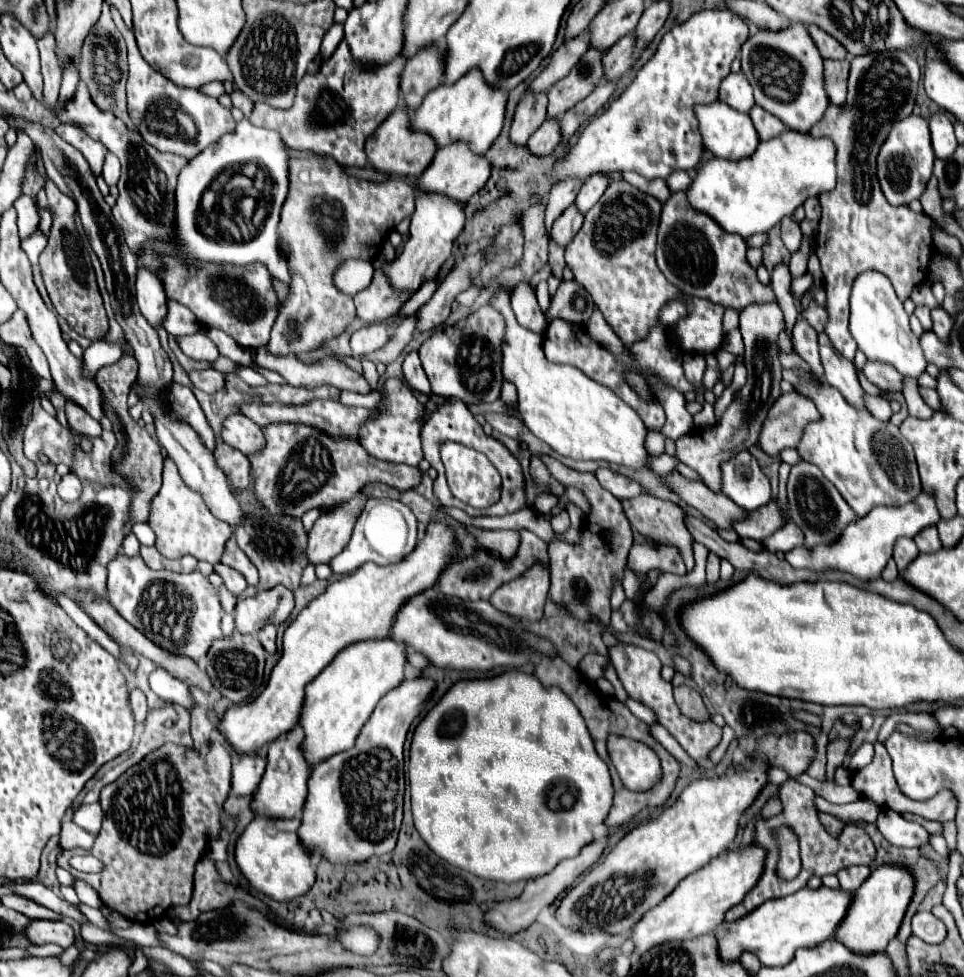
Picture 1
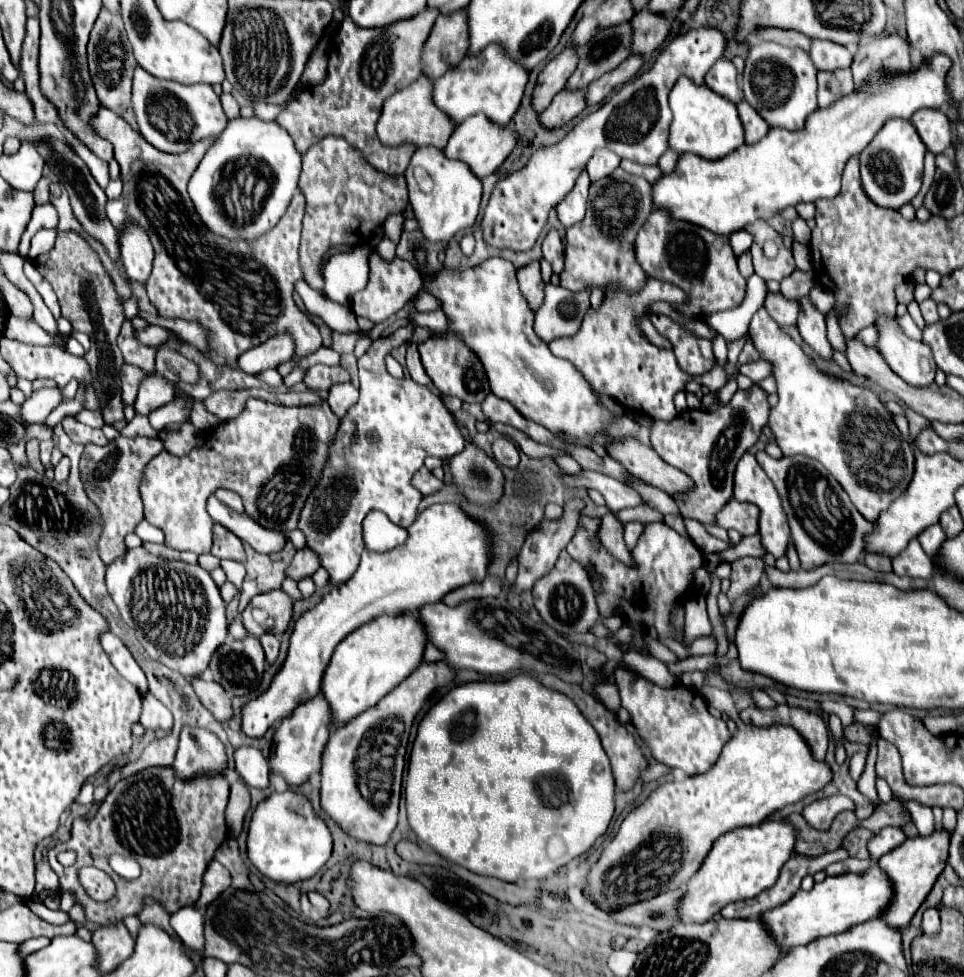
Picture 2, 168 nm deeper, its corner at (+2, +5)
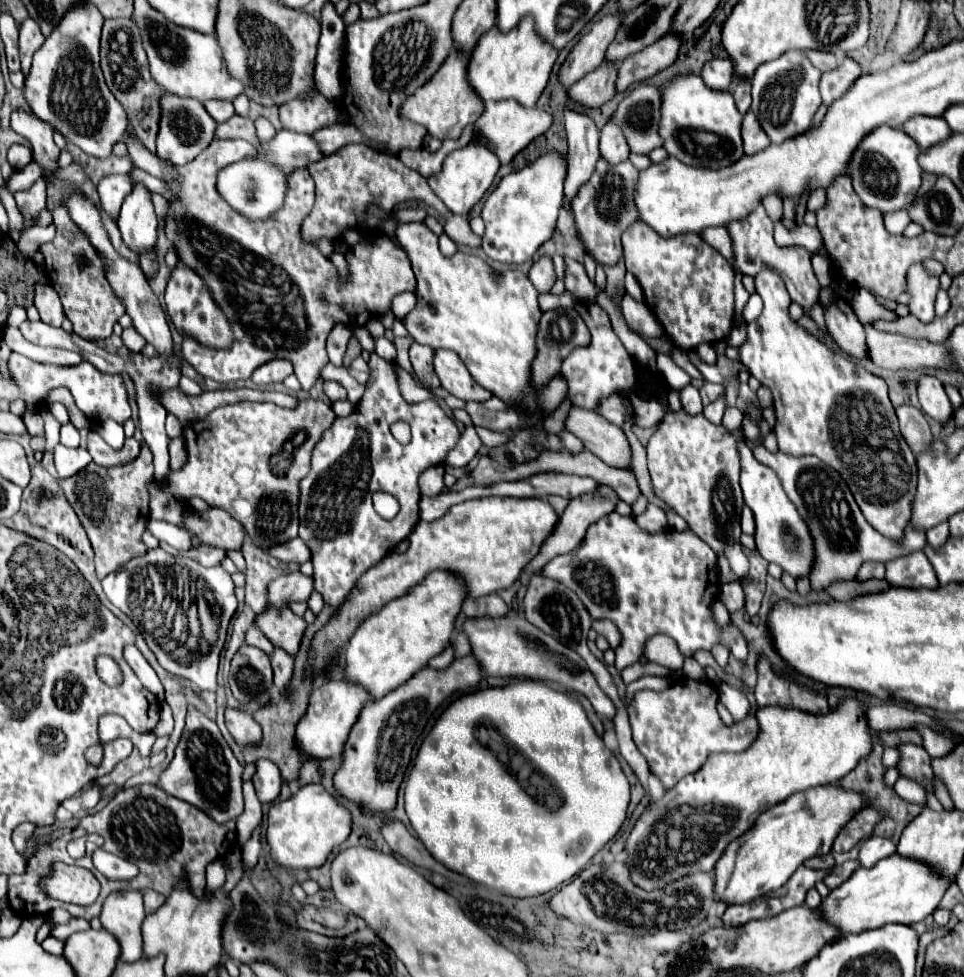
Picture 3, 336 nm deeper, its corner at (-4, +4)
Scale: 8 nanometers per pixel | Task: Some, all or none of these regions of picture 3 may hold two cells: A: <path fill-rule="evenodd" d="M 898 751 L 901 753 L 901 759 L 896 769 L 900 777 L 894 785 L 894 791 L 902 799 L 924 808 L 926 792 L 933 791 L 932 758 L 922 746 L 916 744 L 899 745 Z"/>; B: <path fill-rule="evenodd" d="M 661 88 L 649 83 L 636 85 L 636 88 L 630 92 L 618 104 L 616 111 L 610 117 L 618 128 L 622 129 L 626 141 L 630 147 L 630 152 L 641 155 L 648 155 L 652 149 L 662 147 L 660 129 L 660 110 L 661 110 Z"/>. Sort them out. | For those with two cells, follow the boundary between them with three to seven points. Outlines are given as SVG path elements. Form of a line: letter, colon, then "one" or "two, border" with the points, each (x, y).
A: two, border (900, 776), (911, 776), (926, 791)
B: one

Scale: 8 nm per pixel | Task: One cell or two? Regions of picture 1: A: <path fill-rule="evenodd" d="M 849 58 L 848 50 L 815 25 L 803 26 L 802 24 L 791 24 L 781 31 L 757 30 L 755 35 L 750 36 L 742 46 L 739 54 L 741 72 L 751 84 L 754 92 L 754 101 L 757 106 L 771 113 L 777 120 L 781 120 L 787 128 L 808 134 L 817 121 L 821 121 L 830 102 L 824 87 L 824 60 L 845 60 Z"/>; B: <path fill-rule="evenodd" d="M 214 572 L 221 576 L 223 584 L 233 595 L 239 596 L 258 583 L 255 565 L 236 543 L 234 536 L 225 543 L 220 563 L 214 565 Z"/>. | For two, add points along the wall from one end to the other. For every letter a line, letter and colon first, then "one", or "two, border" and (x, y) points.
A: two, border (806, 26), (806, 31), (823, 60)
B: two, border (220, 563), (223, 562), (237, 570), (244, 577), (249, 587)

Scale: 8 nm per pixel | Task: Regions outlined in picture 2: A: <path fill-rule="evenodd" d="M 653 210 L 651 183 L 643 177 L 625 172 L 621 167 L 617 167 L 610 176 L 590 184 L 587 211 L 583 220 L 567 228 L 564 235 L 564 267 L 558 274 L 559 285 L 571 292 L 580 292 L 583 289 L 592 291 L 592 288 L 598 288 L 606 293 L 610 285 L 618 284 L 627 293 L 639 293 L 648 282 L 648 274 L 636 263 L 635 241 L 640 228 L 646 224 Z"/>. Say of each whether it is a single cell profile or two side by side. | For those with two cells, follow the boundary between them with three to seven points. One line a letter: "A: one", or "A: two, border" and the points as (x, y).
A: one

